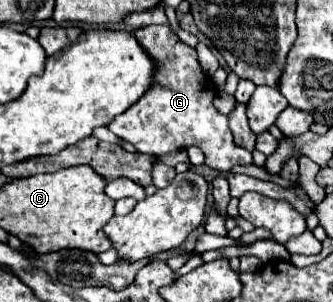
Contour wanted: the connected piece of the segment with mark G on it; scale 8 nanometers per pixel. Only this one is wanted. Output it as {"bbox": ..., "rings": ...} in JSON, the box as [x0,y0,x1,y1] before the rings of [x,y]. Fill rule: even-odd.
{"bbox":[109,25,251,173],"rings":[[[169,25],[141,27],[135,31],[135,37],[159,67],[157,85],[153,87],[155,91],[147,91],[147,95],[143,95],[135,107],[117,115],[109,123],[109,129],[117,137],[129,141],[139,153],[159,157],[175,149],[197,145],[205,153],[205,165],[221,173],[229,173],[235,165],[251,165],[251,151],[235,145],[227,117],[219,115],[219,111],[213,107],[217,87],[203,75],[195,49],[183,43]]]}

